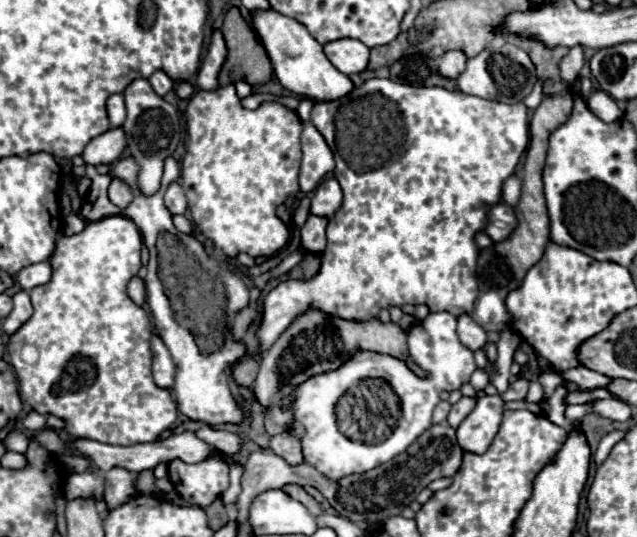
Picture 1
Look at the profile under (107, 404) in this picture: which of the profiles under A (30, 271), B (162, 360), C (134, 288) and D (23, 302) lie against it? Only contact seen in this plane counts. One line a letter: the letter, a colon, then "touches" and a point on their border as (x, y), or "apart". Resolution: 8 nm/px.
A: touches (45, 282)
B: touches (151, 366)
C: touches (129, 296)
D: touches (30, 315)

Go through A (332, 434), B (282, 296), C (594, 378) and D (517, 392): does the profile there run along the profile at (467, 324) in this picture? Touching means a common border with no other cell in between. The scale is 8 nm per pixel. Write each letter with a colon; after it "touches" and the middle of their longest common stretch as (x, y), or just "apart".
A: touches (460, 340)
B: touches (463, 314)
C: apart
D: apart

